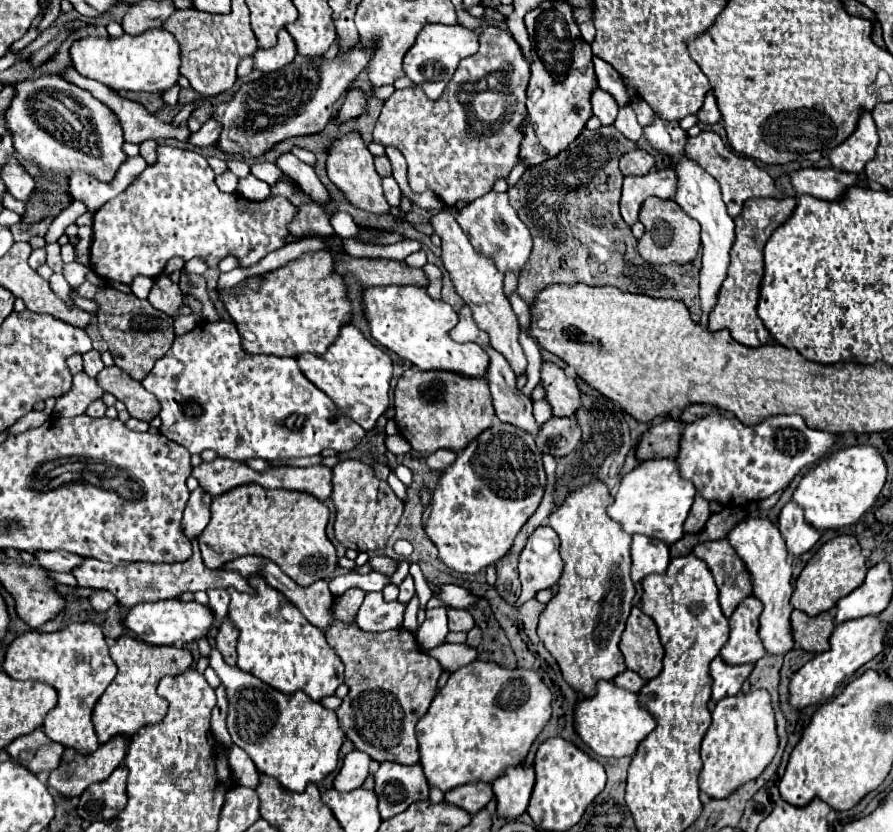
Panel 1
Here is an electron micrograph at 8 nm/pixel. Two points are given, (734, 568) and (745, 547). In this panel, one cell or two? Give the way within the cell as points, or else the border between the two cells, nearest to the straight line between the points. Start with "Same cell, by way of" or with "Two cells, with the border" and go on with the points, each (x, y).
Two cells, with the border (725, 538), (733, 546), (736, 555), (741, 558), (744, 567), (746, 567), (750, 574), (753, 585), (752, 594)

